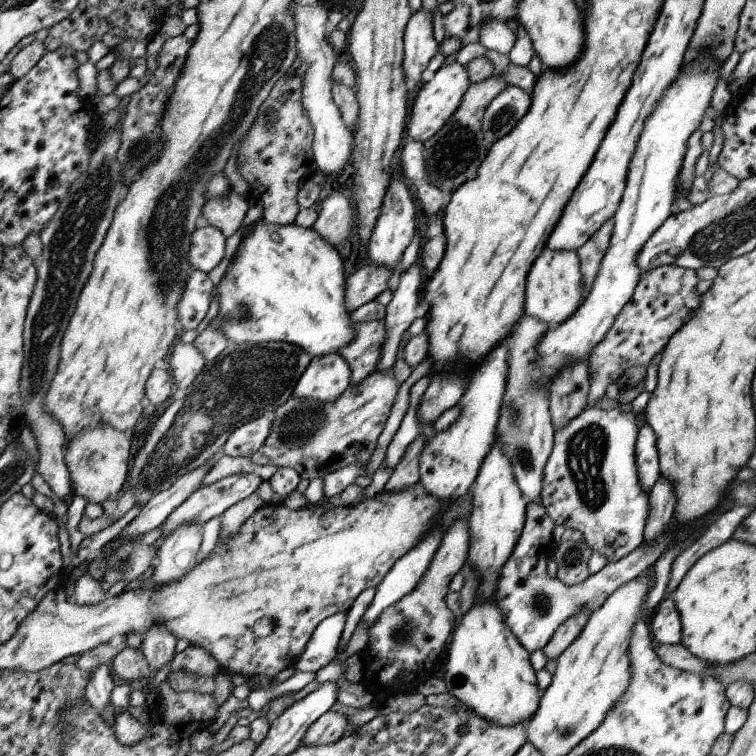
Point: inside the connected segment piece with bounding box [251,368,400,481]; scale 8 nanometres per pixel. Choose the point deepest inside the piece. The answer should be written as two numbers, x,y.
315,439

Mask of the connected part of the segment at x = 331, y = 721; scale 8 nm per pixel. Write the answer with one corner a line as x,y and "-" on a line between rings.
326,711
315,720
306,731
303,742
306,746
335,743
348,730
347,717
336,711

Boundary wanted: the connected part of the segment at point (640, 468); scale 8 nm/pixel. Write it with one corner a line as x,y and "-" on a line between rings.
645,423
639,430
635,457
640,486
649,494
652,487
661,478
661,474
656,437
654,431
648,426
648,423

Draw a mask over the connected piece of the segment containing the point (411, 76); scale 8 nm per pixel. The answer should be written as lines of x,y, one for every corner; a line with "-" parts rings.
422,7
411,14
403,34
405,79
414,84
422,84
422,72
428,62
439,52
439,44
434,39
433,14

